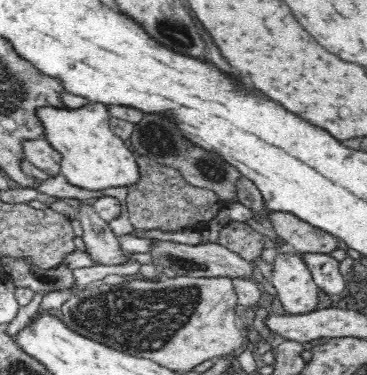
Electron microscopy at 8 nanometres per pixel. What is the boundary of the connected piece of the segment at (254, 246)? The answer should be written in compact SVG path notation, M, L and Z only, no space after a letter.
M240 222L228 225L222 230L218 238L220 245L225 246L247 261L254 262L258 256L261 256L264 242L266 242L264 235Z

